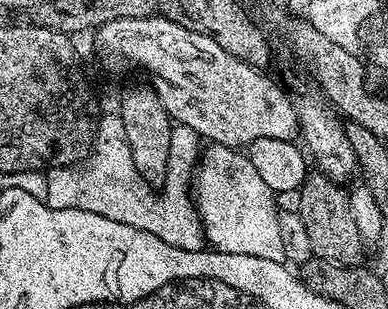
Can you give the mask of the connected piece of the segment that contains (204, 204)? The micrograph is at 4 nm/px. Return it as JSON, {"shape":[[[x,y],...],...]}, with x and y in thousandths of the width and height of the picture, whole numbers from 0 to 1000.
{"shape":[[[539,466],[500,550],[500,673],[515,686],[526,777],[559,819],[655,825],[665,838],[732,845],[727,757],[716,738],[714,628],[686,605],[637,492]]]}

